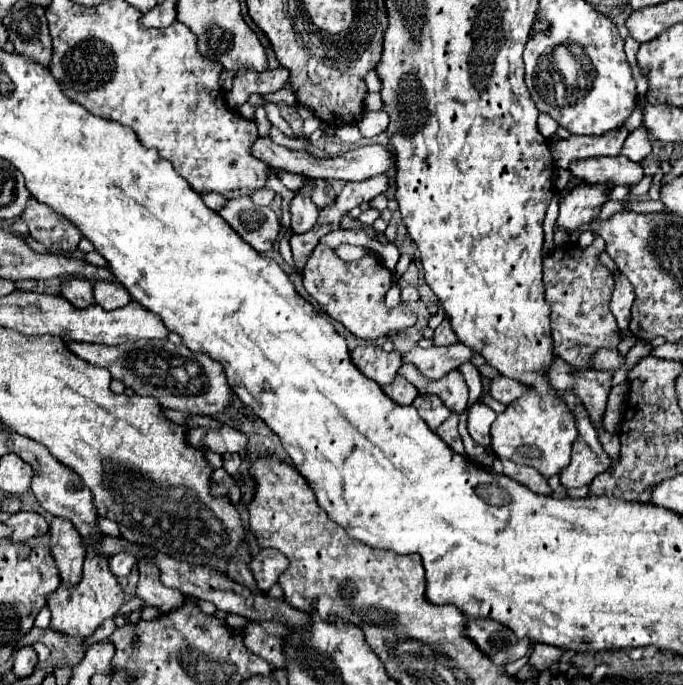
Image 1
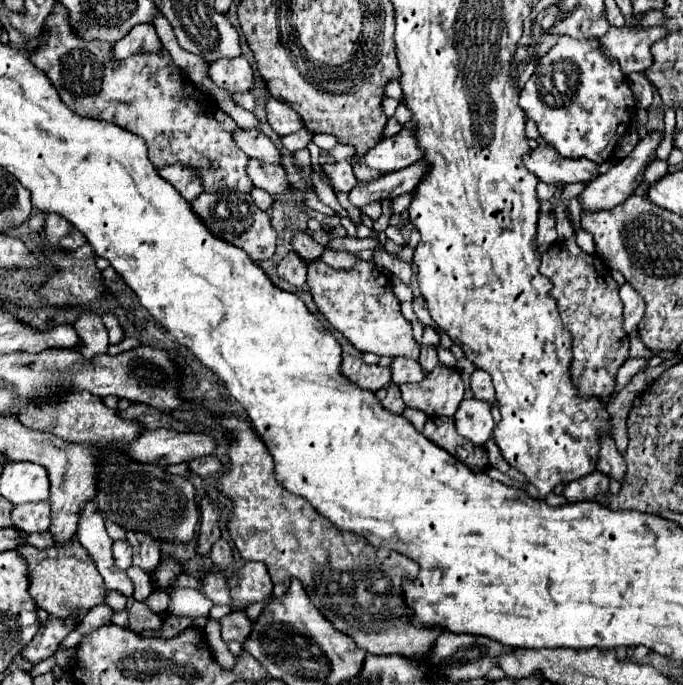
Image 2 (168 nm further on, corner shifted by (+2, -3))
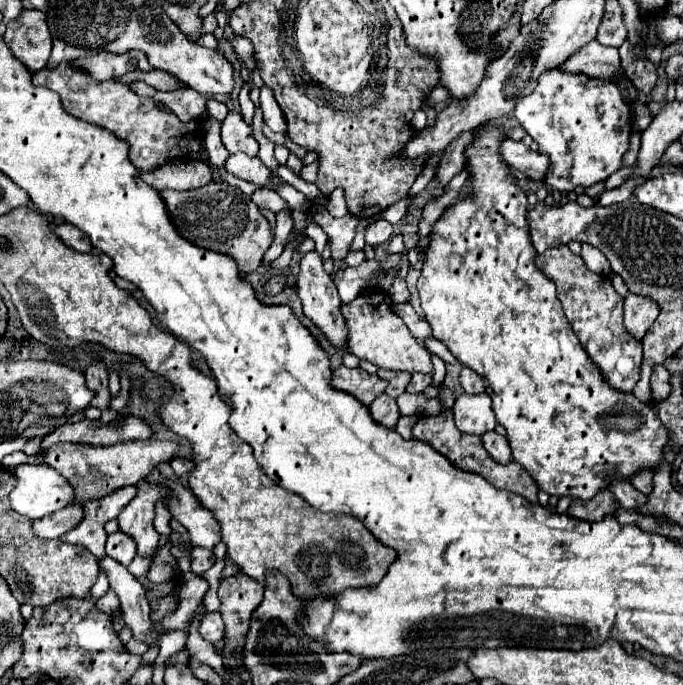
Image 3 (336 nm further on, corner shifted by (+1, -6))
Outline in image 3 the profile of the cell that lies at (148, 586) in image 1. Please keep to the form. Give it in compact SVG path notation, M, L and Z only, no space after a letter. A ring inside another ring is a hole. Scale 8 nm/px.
M147 479L137 483L137 495L119 513L119 529L133 537L141 557L153 557L159 547L159 533L153 527L155 503L167 495L165 485L151 485Z

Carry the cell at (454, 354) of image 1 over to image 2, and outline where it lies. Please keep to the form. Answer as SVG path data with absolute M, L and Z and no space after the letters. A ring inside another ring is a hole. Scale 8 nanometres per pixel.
M394 358L390 364L392 370L392 382L404 384L404 382L420 382L426 378L426 372L418 364L418 360L410 358Z

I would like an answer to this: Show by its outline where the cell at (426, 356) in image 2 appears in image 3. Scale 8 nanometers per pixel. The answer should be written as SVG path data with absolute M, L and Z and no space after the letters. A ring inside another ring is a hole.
M415 373L411 377L411 383L409 383L407 391L423 391L431 383L431 379L433 379L433 375L429 375L429 373Z

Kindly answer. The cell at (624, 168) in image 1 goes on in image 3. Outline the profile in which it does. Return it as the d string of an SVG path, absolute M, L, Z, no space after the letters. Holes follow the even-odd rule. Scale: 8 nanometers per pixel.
M509 137L501 145L501 155L503 155L507 165L511 165L513 169L529 175L533 181L537 181L537 183L547 187L545 175L547 175L549 163L551 163L549 155L533 151L533 149L525 147L521 141L513 141Z

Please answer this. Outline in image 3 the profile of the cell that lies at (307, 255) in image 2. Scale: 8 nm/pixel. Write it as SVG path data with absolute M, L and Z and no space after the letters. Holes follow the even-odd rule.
M309 251L301 257L299 261L299 275L297 275L297 293L303 301L303 311L305 315L309 315L309 319L315 321L315 325L331 339L333 345L337 347L345 347L345 339L347 339L347 327L343 321L343 315L339 311L341 307L341 299L337 295L337 287L333 285L329 273L323 269L323 259L317 251Z

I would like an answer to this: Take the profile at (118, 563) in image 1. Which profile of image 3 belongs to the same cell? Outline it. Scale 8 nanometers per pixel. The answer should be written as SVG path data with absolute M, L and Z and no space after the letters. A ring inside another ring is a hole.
M117 531L113 535L109 535L109 543L107 543L107 555L113 557L115 561L119 561L121 565L129 565L137 553L135 545L133 545L133 539L129 539L129 535Z

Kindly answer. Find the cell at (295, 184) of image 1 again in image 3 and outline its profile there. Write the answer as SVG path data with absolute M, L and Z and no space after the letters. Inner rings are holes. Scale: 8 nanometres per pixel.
M233 153L229 155L225 169L239 179L245 179L257 187L263 187L271 179L271 169L259 159L259 157L249 157L245 153Z

